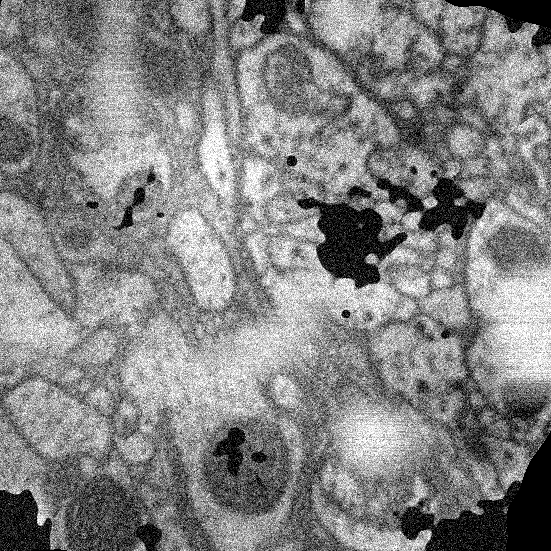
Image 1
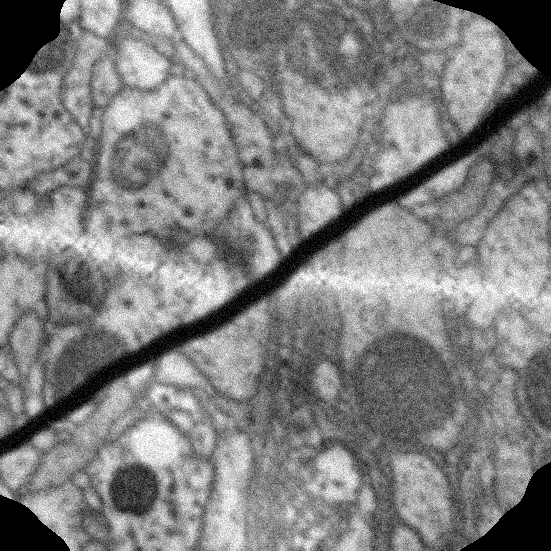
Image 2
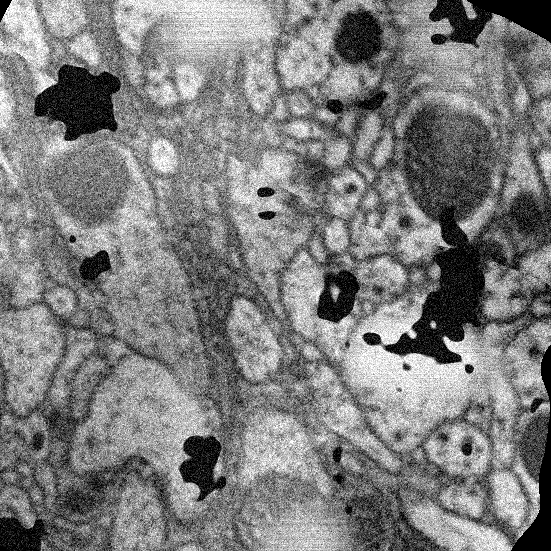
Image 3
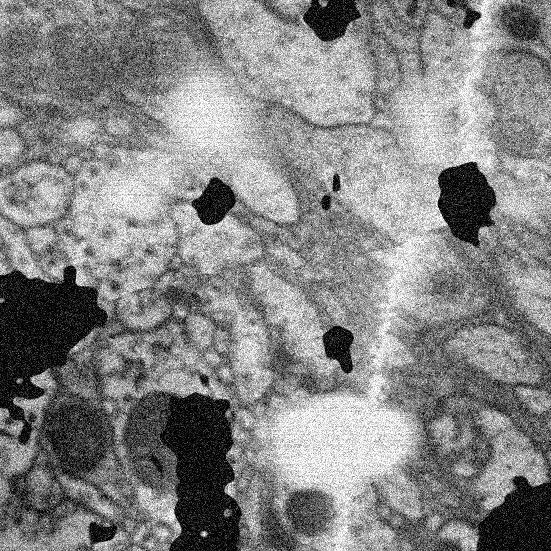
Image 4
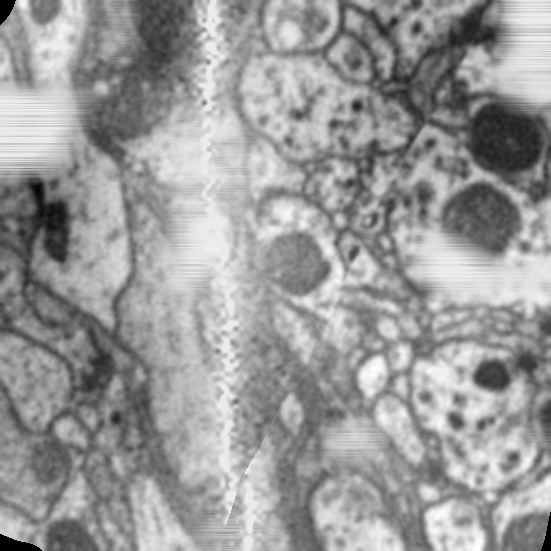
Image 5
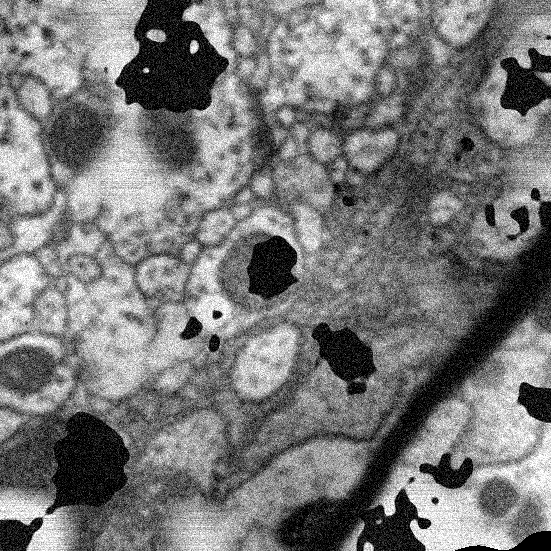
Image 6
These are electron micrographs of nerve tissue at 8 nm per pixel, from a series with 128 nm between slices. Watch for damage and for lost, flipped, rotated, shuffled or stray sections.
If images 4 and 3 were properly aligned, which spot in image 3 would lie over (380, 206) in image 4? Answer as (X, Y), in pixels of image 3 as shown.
(159, 274)

